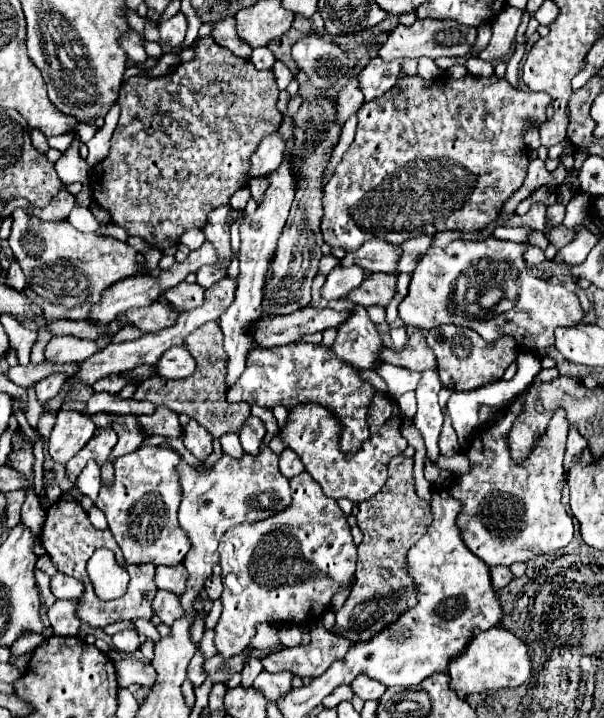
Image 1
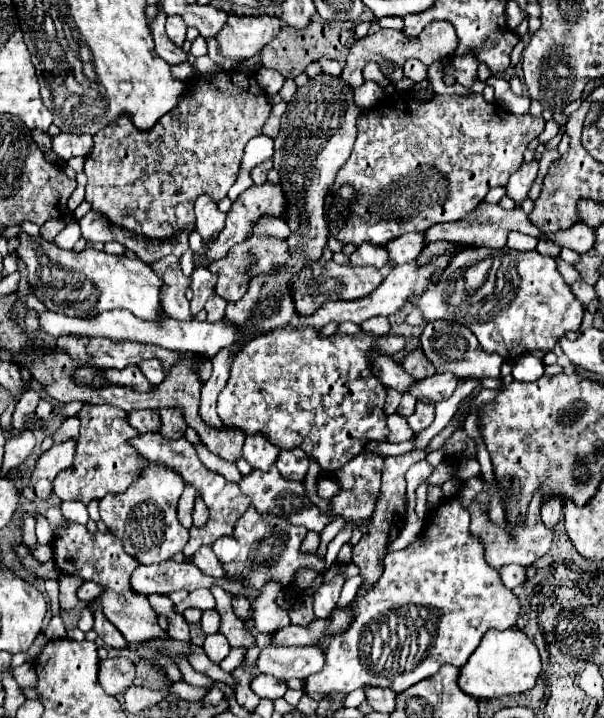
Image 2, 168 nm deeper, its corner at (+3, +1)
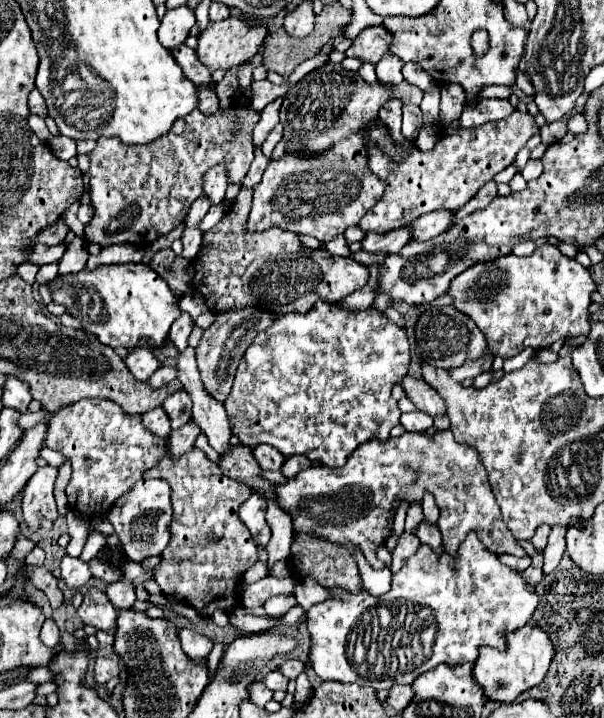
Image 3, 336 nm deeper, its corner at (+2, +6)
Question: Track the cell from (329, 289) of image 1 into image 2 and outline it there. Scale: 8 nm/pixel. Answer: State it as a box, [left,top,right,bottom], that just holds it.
[350,243,388,269]

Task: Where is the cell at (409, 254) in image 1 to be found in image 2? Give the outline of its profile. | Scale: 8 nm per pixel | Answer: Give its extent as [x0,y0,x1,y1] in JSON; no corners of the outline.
[426,201,542,249]

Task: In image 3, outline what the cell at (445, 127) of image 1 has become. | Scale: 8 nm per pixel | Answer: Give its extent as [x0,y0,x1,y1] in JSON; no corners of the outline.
[359,110,539,232]

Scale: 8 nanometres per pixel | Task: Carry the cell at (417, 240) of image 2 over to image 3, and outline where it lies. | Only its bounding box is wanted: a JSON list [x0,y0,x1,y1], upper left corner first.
[407,210,453,240]

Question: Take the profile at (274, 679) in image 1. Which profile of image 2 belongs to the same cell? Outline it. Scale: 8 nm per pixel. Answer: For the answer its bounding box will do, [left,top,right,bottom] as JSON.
[250,675,288,701]

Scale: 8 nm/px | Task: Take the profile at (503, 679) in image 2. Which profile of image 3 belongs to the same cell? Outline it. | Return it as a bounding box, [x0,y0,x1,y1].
[473,626,553,702]

